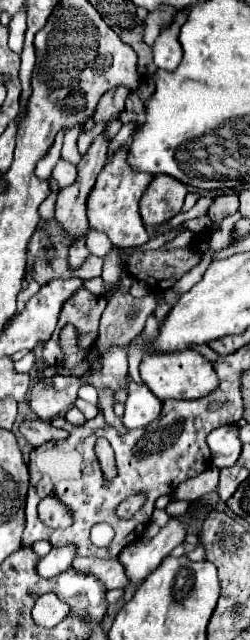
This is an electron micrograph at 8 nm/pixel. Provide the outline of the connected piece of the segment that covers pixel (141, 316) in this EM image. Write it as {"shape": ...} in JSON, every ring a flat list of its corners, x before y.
{"shape":[[117,290,101,318,99,326,99,338,97,338,97,350,105,354,109,348,119,346,125,348,129,346,143,330,145,320,149,318,151,312,157,308,157,298,155,296,145,296,145,298,133,298,125,290]]}

